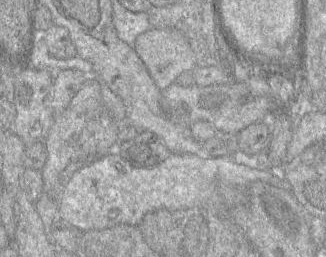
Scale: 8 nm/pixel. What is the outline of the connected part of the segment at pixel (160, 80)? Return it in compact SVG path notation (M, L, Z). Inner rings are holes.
M150 28L137 36L133 48L160 90L172 85L181 73L197 67L187 38L174 28Z

